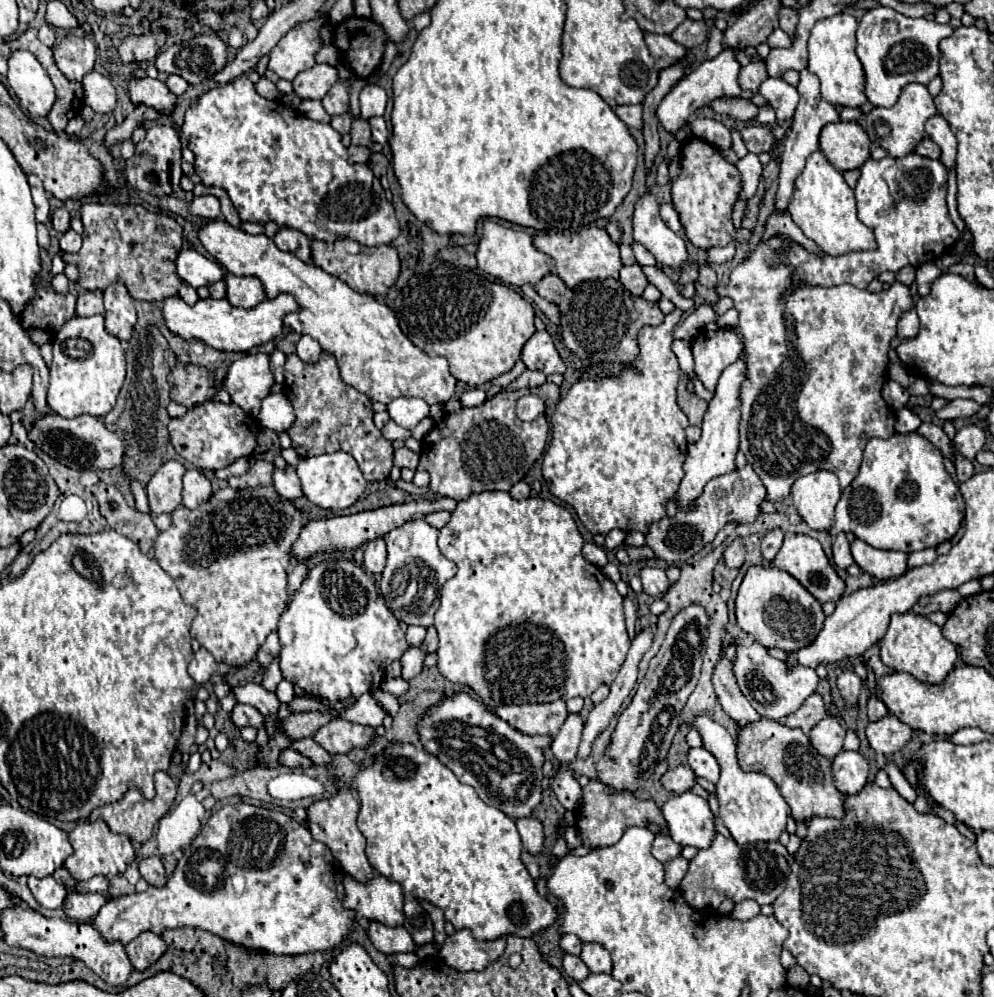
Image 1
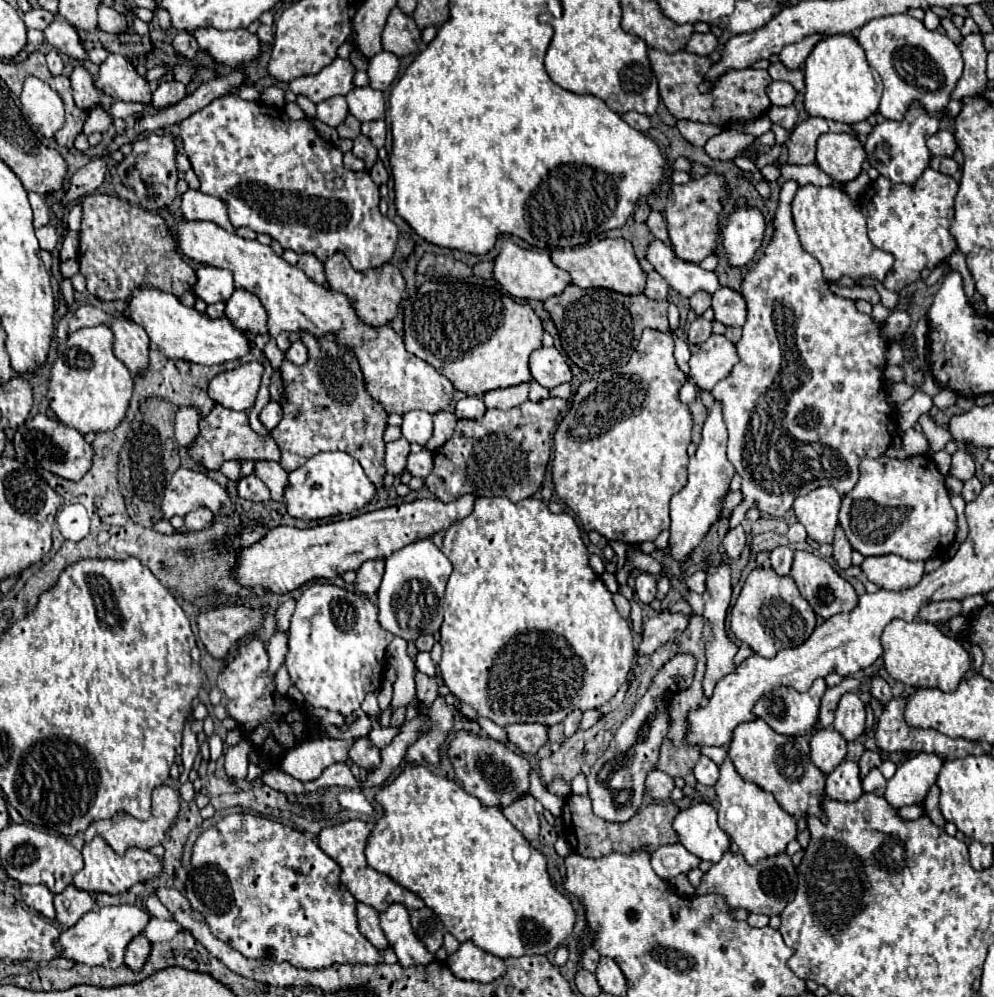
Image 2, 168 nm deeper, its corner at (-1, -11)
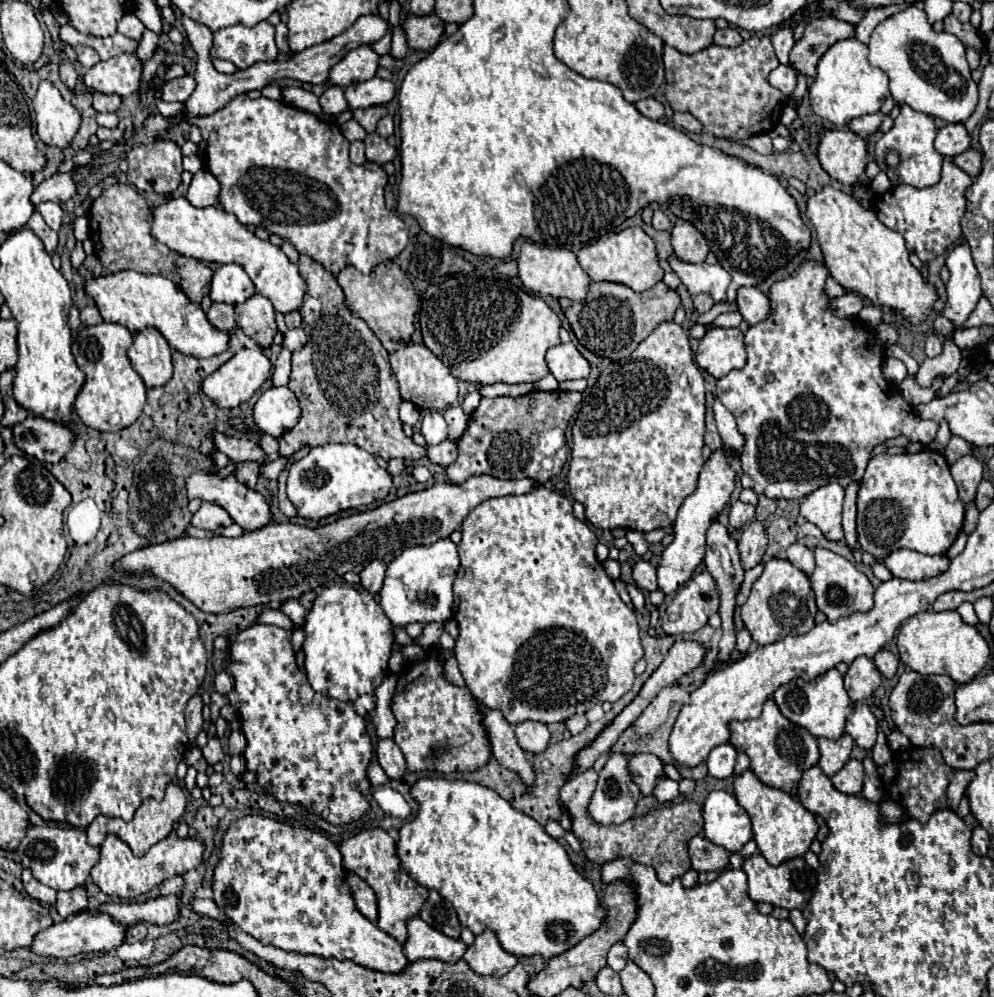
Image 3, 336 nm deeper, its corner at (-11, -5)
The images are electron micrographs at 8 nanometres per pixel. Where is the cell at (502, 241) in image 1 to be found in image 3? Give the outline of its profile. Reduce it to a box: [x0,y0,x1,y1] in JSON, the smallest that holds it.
[519,241,591,301]

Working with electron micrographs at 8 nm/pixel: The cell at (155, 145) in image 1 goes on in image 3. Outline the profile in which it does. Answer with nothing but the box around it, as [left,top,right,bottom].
[127,139,181,195]

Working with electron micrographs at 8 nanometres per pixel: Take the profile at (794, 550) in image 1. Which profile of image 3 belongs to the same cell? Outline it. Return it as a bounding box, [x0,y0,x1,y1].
[809,547,875,623]

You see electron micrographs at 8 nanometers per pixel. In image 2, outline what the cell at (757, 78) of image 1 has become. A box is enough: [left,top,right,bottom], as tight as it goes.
[649,49,771,127]

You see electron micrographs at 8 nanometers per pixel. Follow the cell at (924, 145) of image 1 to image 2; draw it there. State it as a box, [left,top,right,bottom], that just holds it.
[929,157,959,175]

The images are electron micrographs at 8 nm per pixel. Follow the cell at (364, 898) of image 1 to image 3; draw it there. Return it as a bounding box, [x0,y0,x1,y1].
[403,917,467,963]

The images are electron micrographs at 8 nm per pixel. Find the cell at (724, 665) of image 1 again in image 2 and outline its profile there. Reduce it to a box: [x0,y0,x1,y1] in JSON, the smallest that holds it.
[703,563,739,699]

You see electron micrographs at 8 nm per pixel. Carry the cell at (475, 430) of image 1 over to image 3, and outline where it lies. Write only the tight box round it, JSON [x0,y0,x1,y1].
[447,391,583,485]

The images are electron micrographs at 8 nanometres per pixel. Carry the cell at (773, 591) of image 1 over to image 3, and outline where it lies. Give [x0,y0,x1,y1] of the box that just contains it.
[741,559,817,645]

